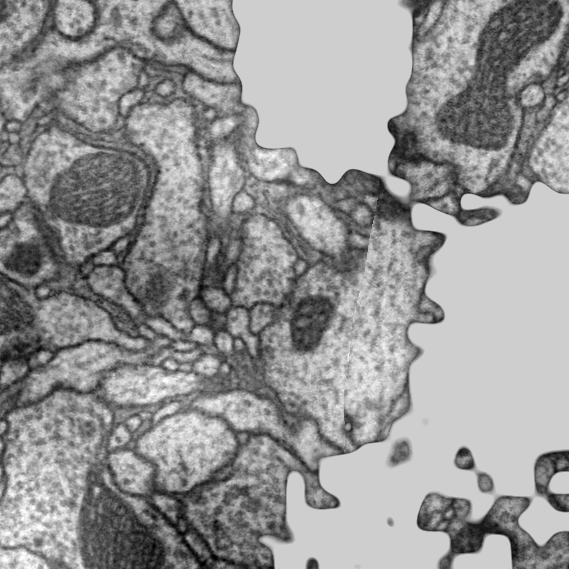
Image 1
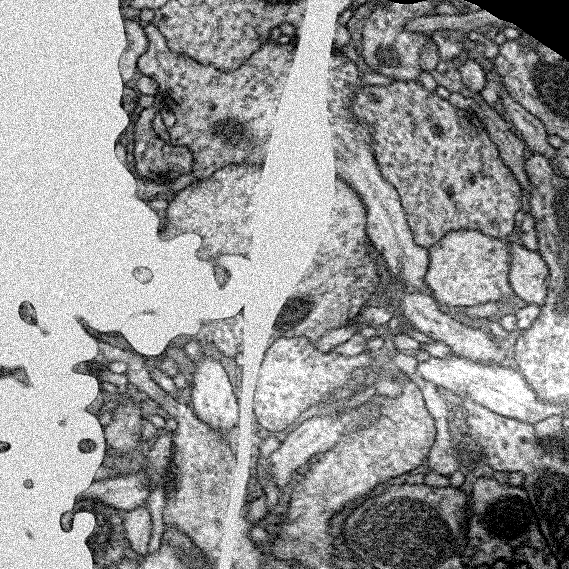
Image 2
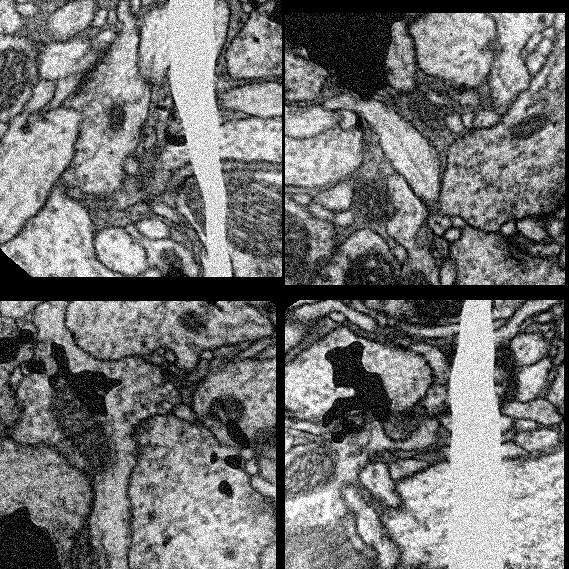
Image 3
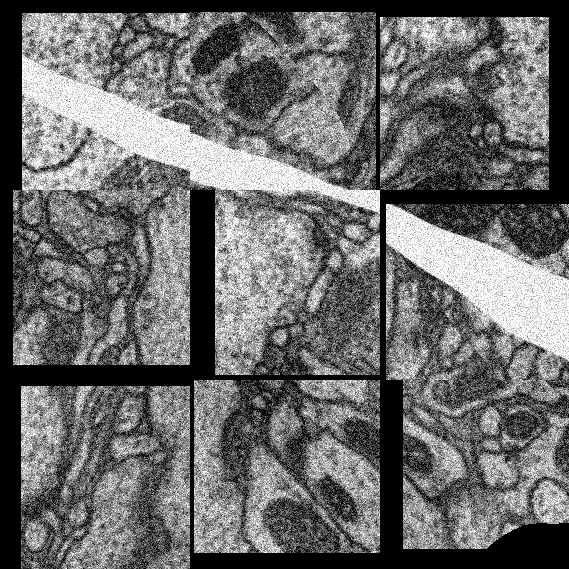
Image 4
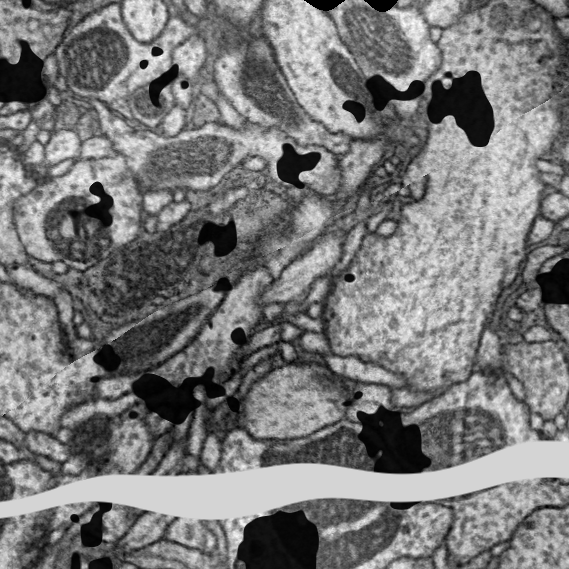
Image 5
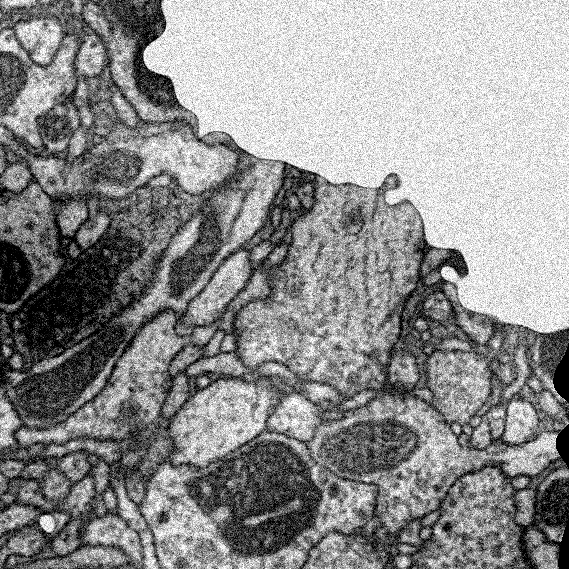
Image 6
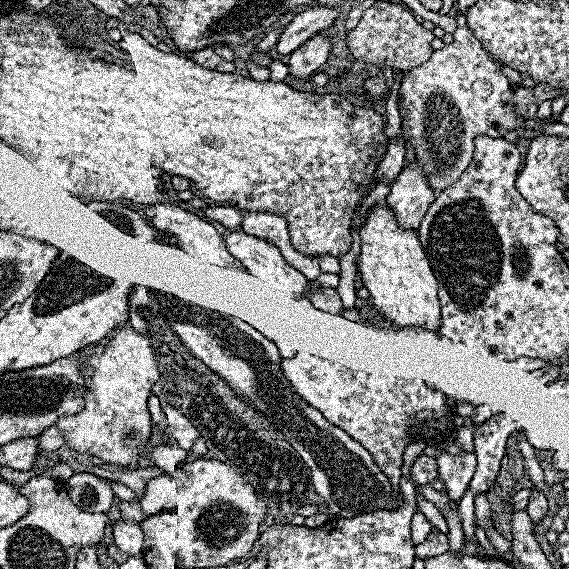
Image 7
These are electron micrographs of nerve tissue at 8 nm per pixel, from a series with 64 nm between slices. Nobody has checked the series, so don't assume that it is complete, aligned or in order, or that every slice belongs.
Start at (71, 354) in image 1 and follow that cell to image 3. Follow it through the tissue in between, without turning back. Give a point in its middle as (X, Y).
(405, 147)

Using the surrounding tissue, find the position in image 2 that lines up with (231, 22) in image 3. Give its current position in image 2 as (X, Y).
(233, 382)

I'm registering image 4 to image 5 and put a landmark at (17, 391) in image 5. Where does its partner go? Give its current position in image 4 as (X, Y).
(528, 65)

